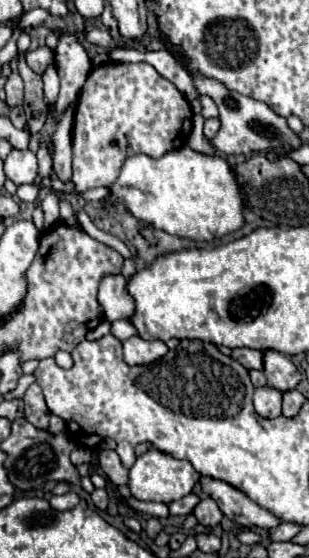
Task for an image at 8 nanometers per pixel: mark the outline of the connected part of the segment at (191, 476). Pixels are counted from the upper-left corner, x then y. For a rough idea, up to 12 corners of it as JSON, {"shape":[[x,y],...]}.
{"shape":[[152,448],[130,468],[136,500],[170,504],[200,474],[188,460]]}

